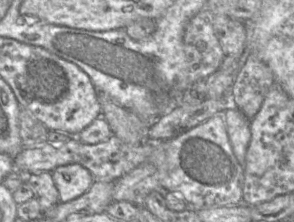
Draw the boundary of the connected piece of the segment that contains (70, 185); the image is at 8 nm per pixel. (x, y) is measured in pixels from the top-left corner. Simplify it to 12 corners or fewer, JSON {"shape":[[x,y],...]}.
{"shape":[[79,164],[52,171],[60,202],[86,193],[95,181]]}

